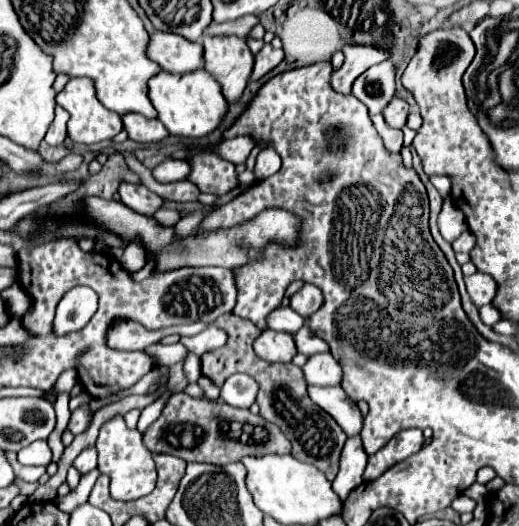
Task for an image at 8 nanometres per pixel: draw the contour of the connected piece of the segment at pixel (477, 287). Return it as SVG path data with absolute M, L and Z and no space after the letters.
M476 271L474 275L464 277L464 281L466 281L468 295L470 295L470 299L472 299L472 303L476 307L488 305L494 299L494 295L496 295L496 281L490 275Z

